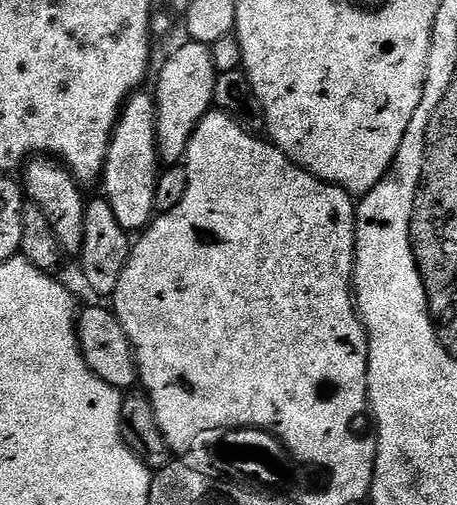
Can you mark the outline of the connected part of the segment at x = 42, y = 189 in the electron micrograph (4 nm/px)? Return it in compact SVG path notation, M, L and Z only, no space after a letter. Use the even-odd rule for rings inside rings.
M38 155L27 161L21 170L20 184L32 204L44 211L44 219L48 219L52 231L56 231L56 239L63 254L81 254L84 247L84 211L87 198L82 197L83 186L70 174L70 170L55 158Z

